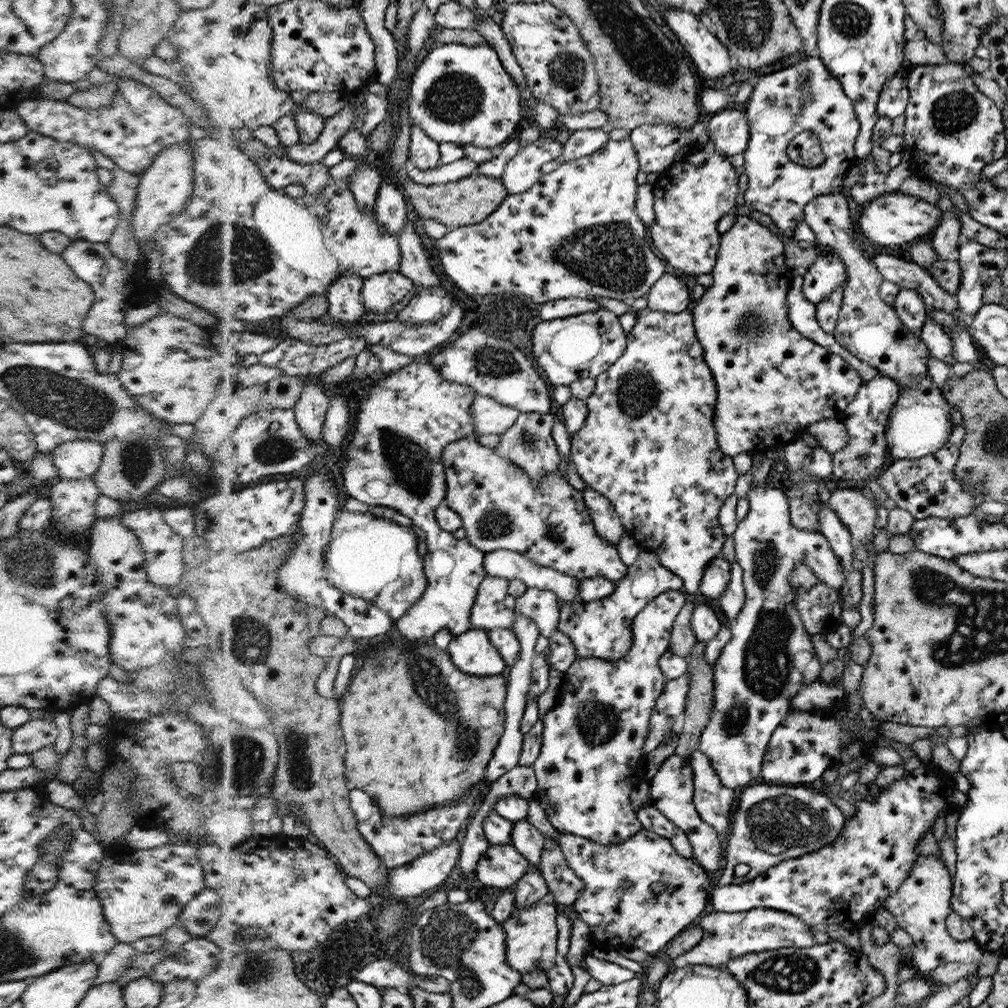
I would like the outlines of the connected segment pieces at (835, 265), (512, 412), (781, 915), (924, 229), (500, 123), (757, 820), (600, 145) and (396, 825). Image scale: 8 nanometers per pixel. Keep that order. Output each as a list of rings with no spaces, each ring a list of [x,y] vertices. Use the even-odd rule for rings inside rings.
[[[835,255],[819,256],[803,274],[802,294],[814,304],[847,284],[847,266]]]
[[[477,395],[471,404],[471,415],[475,422],[475,435],[501,435],[516,422],[520,411],[489,396]]]
[[[772,908],[731,913],[711,910],[700,919],[698,925],[703,930],[702,940],[692,950],[673,959],[676,968],[694,965],[721,967],[745,954],[790,947],[810,948],[817,944],[810,926],[798,915]]]
[[[884,193],[870,201],[858,216],[859,232],[868,240],[890,246],[890,244],[911,244],[922,236],[928,236],[941,225],[944,214],[932,203],[928,203],[919,197],[896,193]]]
[[[487,42],[478,46],[452,43],[431,47],[417,64],[412,81],[411,114],[413,124],[422,126],[436,142],[454,143],[462,146],[473,145],[479,148],[496,148],[510,141],[510,136],[518,120],[522,118],[520,92],[510,72],[502,67],[502,60],[496,50]]]
[[[766,782],[750,784],[743,788],[738,797],[738,810],[734,814],[734,826],[728,837],[728,846],[726,846],[726,868],[720,877],[719,886],[728,886],[729,884],[742,884],[752,882],[759,874],[767,872],[773,866],[781,864],[792,858],[805,856],[815,850],[820,850],[827,844],[833,844],[841,836],[845,829],[846,818],[838,806],[834,805],[824,789],[817,790],[806,784],[790,785],[772,785]],[[738,864],[748,864],[750,871],[743,877],[737,877],[734,874],[734,868]]]
[[[606,128],[573,132],[563,146],[563,153],[552,162],[546,162],[542,166],[542,173],[550,173],[564,162],[576,160],[605,149],[605,146],[610,142],[608,133]]]
[[[474,785],[470,792],[463,797],[450,801],[443,807],[428,809],[423,813],[416,813],[409,817],[391,817],[385,810],[376,804],[375,798],[364,790],[354,790],[351,794],[354,810],[357,810],[358,828],[367,838],[367,841],[377,850],[379,857],[390,869],[406,866],[427,852],[444,846],[447,842],[457,840],[470,820],[470,810],[474,806],[476,796],[480,794],[480,786]]]

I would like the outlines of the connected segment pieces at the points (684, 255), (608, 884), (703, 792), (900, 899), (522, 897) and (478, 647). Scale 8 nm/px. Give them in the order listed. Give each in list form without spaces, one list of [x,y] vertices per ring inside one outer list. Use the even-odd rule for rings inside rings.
[[[711,141],[704,142],[702,146],[690,144],[690,150],[683,151],[665,171],[658,174],[653,185],[654,198],[653,210],[657,216],[655,223],[650,225],[650,240],[655,249],[662,255],[670,266],[678,268],[686,275],[711,274],[717,262],[717,254],[721,248],[721,233],[717,230],[718,221],[728,214],[738,196],[738,174],[726,156],[722,156],[714,148]]]
[[[642,828],[629,840],[619,844],[596,844],[587,838],[562,833],[559,838],[559,847],[565,856],[567,865],[585,882],[585,889],[574,901],[573,909],[578,916],[589,926],[593,940],[609,946],[614,951],[637,948],[647,953],[656,952],[666,946],[676,934],[680,934],[686,926],[690,926],[706,908],[710,882],[708,874],[702,865],[698,866],[692,856],[680,854],[669,838]],[[654,884],[665,884],[662,892],[652,889]]]
[[[700,749],[690,755],[693,768],[693,803],[701,816],[718,835],[726,834],[734,806],[734,789],[727,787],[707,754]]]
[[[918,855],[901,887],[885,900],[885,909],[891,912],[899,924],[914,941],[914,948],[908,958],[915,968],[922,973],[937,969],[950,962],[972,964],[981,962],[983,950],[973,939],[964,942],[954,940],[944,923],[951,911],[953,882],[948,874],[948,867],[941,858]]]
[[[530,863],[530,869],[514,886],[513,893],[515,907],[517,908],[524,908],[539,900],[549,898],[549,886],[545,878],[542,878],[540,867],[533,866],[533,863]]]
[[[471,629],[466,634],[457,635],[448,651],[453,656],[453,661],[473,676],[500,675],[507,667],[500,651],[482,630]]]

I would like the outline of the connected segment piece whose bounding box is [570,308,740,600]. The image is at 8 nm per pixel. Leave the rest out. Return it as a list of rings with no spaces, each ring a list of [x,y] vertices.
[[[648,308],[636,312],[637,321],[632,330],[628,332],[628,349],[601,376],[595,378],[595,389],[593,394],[585,399],[587,404],[587,420],[584,426],[570,436],[571,440],[571,458],[575,463],[576,472],[582,477],[582,480],[593,488],[596,492],[605,496],[615,508],[620,517],[620,522],[629,536],[636,539],[641,551],[654,553],[658,556],[662,566],[674,572],[682,579],[684,584],[681,590],[690,598],[694,597],[700,600],[702,577],[704,577],[706,566],[714,562],[714,559],[721,555],[724,543],[726,543],[727,534],[720,526],[718,521],[718,512],[728,496],[732,496],[739,472],[730,455],[724,454],[717,443],[717,432],[714,428],[714,407],[717,405],[716,383],[713,379],[712,371],[706,364],[703,356],[702,346],[699,344],[696,333],[696,324],[693,322],[693,313],[682,311],[678,314],[667,313],[666,311],[653,311]]]

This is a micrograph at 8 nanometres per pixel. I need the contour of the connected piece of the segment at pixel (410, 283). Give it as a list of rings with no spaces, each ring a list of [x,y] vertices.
[[[387,272],[366,278],[363,297],[368,309],[376,314],[388,314],[392,306],[400,304],[414,288],[415,280],[402,272]]]

